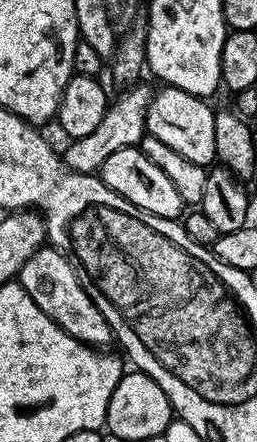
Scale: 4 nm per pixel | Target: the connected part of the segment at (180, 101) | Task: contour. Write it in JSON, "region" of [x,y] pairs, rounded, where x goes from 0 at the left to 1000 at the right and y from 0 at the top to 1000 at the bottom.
{"region":[[[654,195],[623,201],[630,208],[591,210],[580,244],[564,253],[564,296],[576,305],[619,312],[646,330],[665,330],[681,348],[712,348],[728,367],[759,367],[813,376],[840,364],[837,348],[837,251],[833,238],[813,238],[809,224],[728,213],[728,204],[696,204]]]}

